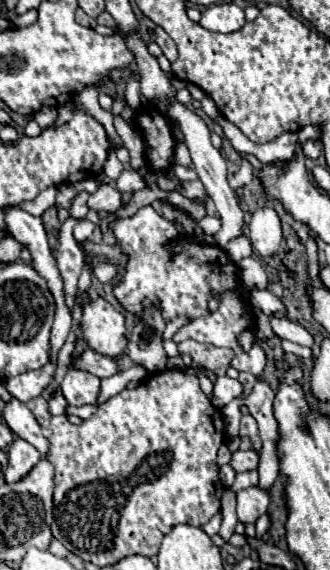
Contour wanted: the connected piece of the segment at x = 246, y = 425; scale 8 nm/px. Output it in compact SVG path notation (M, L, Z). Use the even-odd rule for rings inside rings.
M243 414L239 434L249 436L249 438L253 440L253 444L255 444L255 450L257 450L257 452L261 450L261 440L259 440L259 434L257 434L257 422L253 420L253 416L251 416L251 414Z

